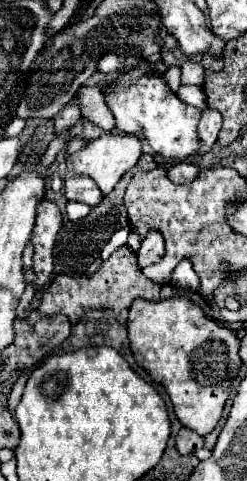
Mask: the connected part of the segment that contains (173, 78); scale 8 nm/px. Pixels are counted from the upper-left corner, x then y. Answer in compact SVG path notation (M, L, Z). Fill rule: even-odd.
M170 66L164 72L164 80L168 82L168 86L170 86L172 92L178 92L178 88L180 88L180 66Z

